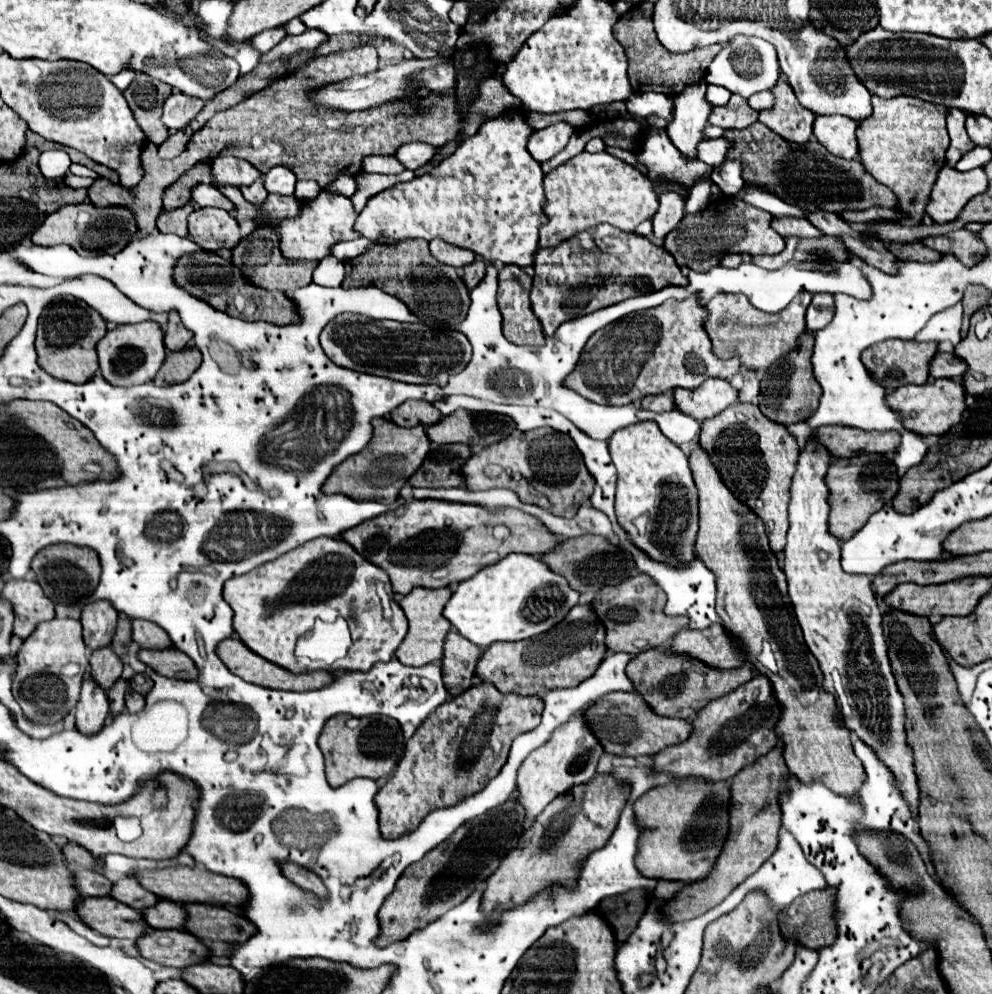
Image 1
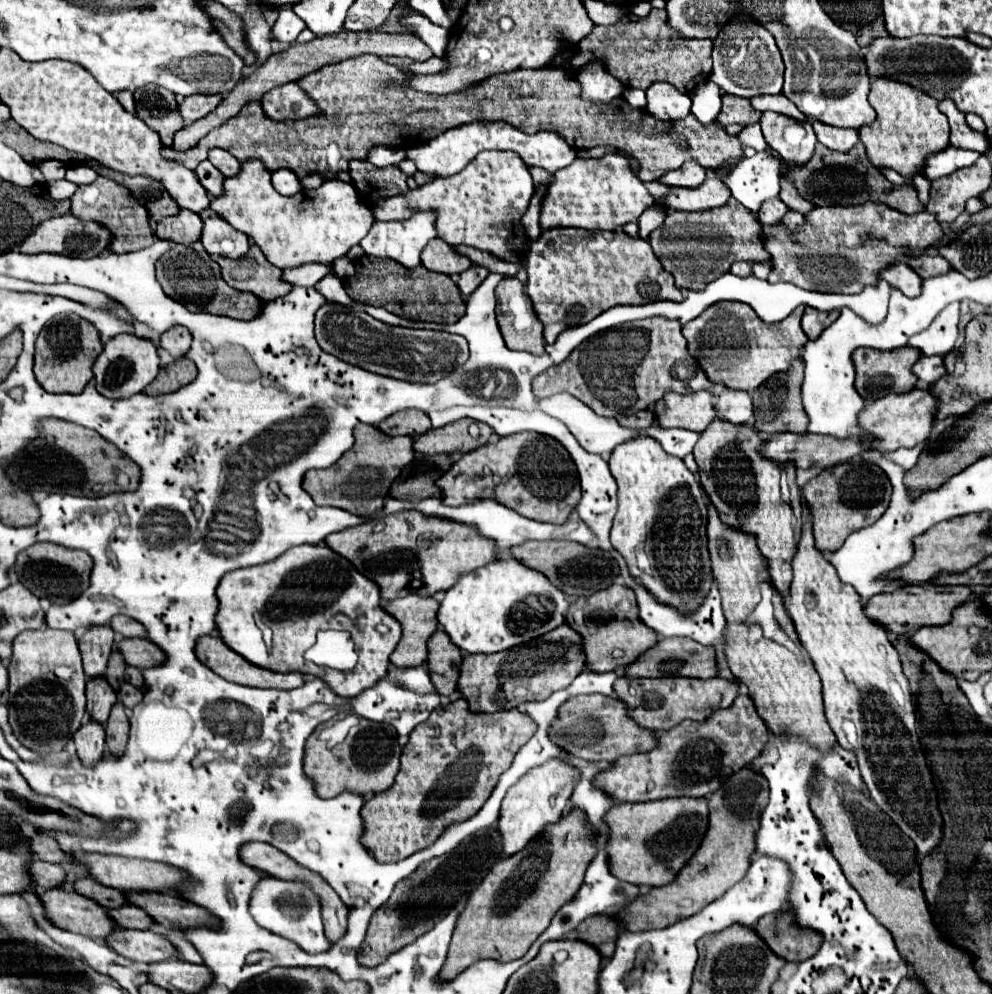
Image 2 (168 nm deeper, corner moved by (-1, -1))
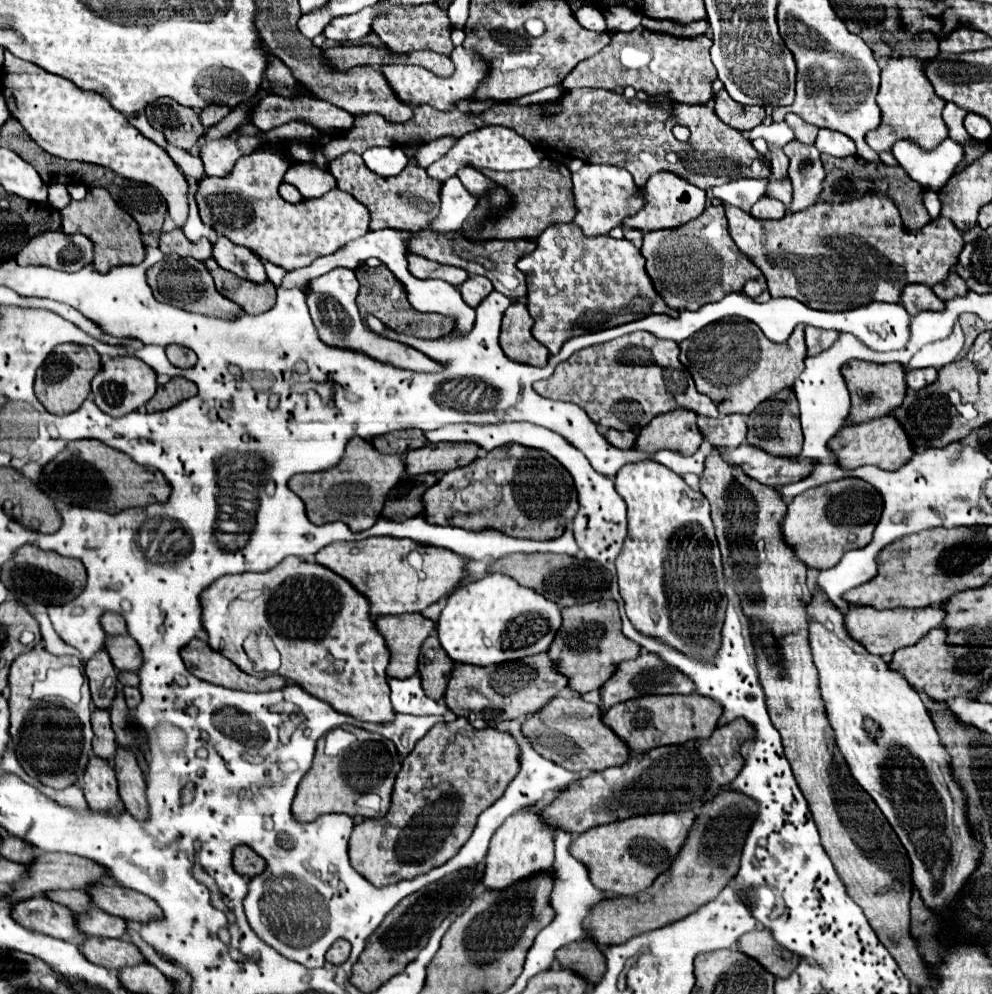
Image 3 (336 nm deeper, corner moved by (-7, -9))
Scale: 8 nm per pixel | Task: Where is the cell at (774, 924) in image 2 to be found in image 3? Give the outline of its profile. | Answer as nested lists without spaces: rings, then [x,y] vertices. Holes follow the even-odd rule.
[[[766,927],[754,929],[740,937],[738,949],[748,953],[750,957],[756,957],[776,977],[788,977],[800,963],[800,957],[778,945],[772,937],[772,931]]]

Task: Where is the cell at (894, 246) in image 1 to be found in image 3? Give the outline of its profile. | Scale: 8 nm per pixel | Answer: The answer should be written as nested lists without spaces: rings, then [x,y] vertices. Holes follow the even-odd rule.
[[[950,273],[950,277],[948,277],[946,281],[934,285],[932,291],[934,291],[942,301],[946,301],[946,299],[952,299],[952,297],[956,297],[956,295],[966,293],[968,287],[964,285],[964,281],[962,281],[956,273]]]

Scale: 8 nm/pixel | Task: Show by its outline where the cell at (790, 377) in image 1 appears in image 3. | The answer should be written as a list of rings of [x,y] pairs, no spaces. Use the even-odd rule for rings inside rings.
[[[784,389],[772,395],[768,401],[760,403],[748,415],[748,443],[766,449],[772,455],[788,455],[788,457],[800,455],[804,435],[800,429],[800,413],[798,413],[798,401],[794,389]]]

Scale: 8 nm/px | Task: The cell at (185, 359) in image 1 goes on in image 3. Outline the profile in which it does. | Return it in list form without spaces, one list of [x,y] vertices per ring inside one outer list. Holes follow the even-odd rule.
[[[174,377],[166,385],[158,387],[156,395],[146,403],[146,411],[164,411],[196,393],[198,393],[198,387],[190,379]]]

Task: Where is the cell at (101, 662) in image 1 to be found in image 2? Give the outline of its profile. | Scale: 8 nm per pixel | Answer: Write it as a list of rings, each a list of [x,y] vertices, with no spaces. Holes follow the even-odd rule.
[[[104,677],[90,679],[86,685],[86,699],[88,699],[88,713],[92,719],[96,719],[100,725],[108,721],[110,709],[116,703],[116,693],[108,685]]]

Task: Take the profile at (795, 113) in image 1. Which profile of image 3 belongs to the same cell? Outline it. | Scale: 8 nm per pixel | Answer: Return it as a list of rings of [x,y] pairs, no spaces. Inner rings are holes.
[[[798,139],[784,145],[784,153],[790,159],[790,181],[794,187],[794,199],[790,211],[802,211],[816,203],[822,181],[824,181],[824,167],[820,161],[820,153],[814,145],[800,143]]]

